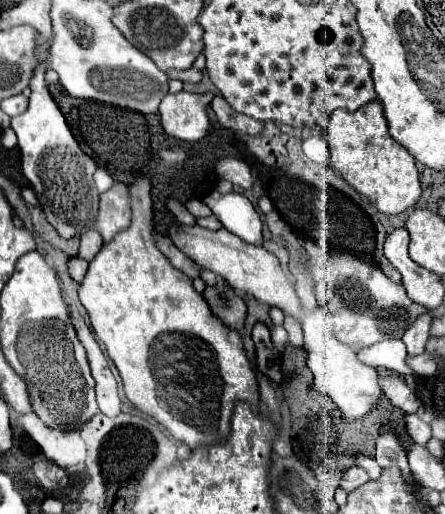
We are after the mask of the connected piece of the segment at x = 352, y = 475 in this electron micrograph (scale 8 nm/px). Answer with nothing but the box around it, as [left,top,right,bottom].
[340,467,368,493]

